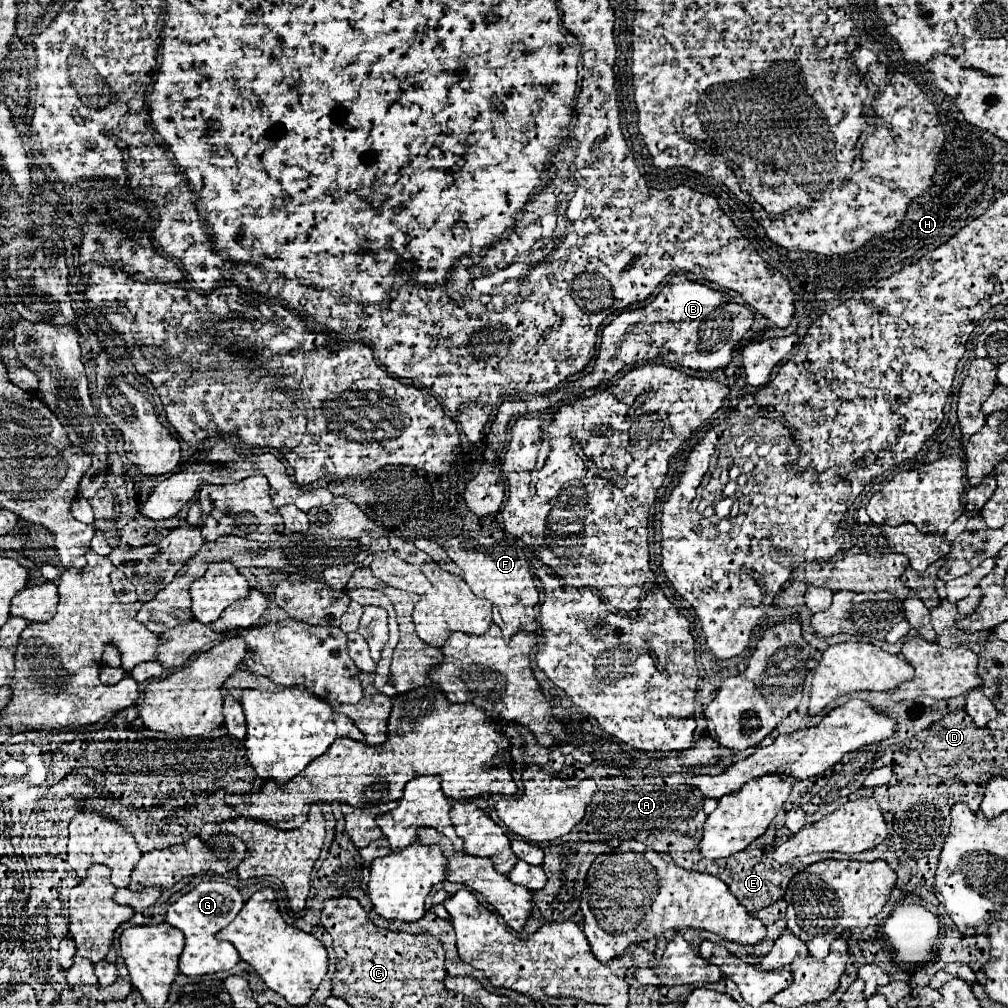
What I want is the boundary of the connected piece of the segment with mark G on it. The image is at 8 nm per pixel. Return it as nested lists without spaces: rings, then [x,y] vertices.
[[[200,882],[190,892],[182,894],[174,904],[168,906],[166,922],[174,928],[182,930],[186,936],[184,950],[180,954],[180,972],[186,976],[202,976],[202,974],[214,974],[214,972],[228,972],[236,966],[240,960],[238,952],[230,942],[220,942],[214,938],[218,930],[228,926],[238,910],[242,908],[244,900],[240,892],[224,882]]]

